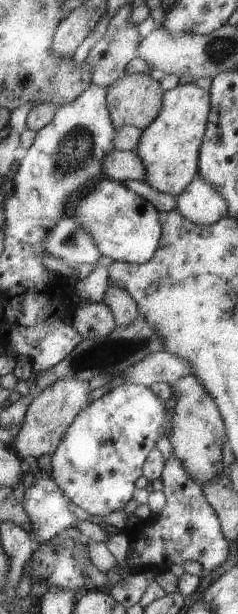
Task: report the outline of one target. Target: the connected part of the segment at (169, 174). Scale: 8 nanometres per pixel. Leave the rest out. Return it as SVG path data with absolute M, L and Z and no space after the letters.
M195 83L178 85L166 91L162 102L162 114L150 127L143 130L137 150L147 167L145 182L150 187L178 197L198 177L200 151L207 132L211 114L211 95Z

